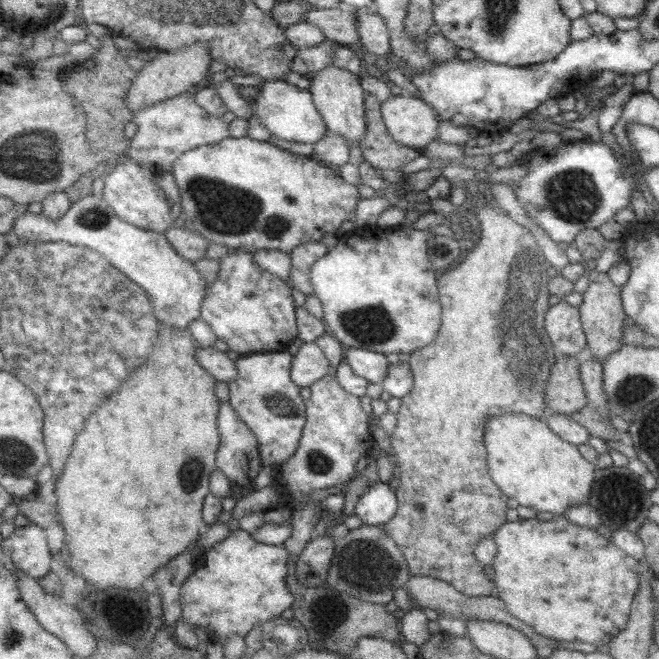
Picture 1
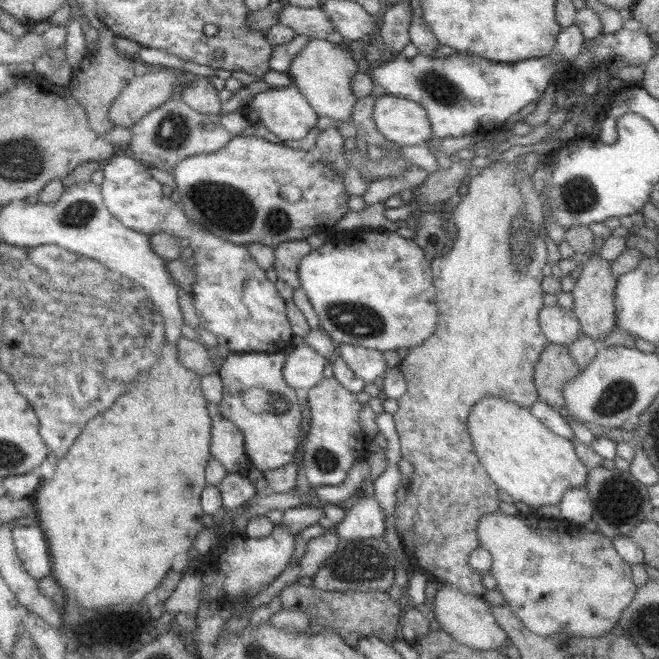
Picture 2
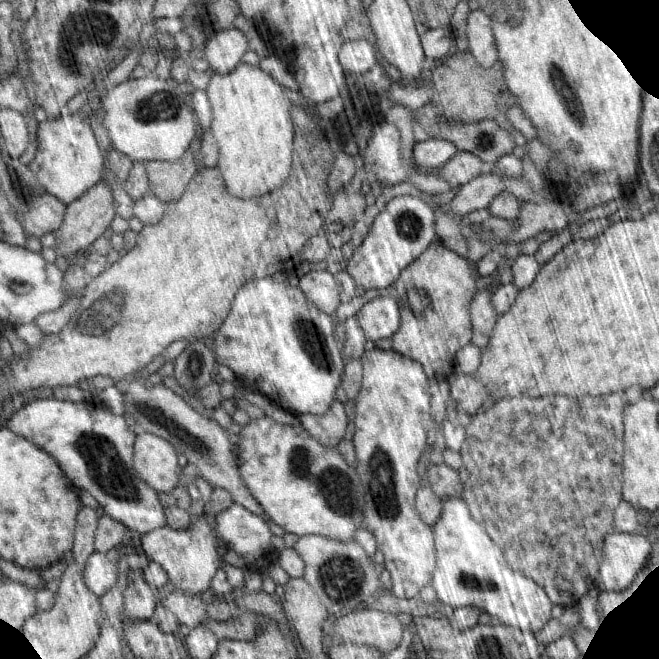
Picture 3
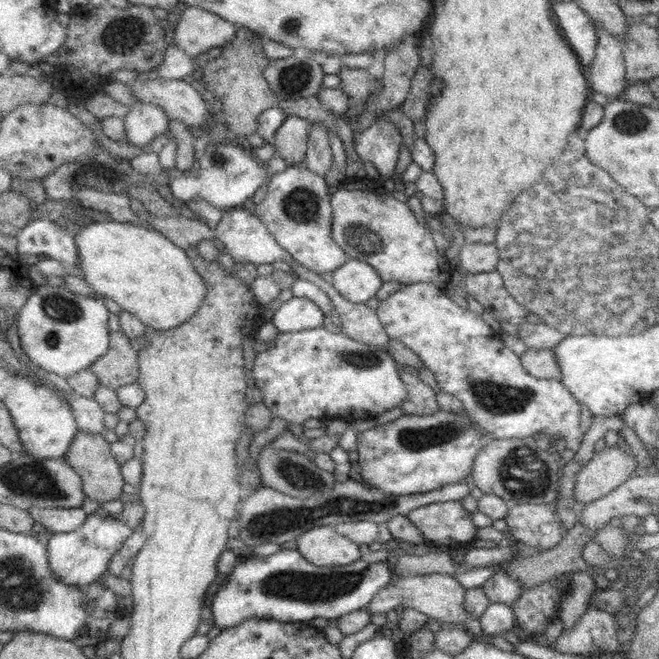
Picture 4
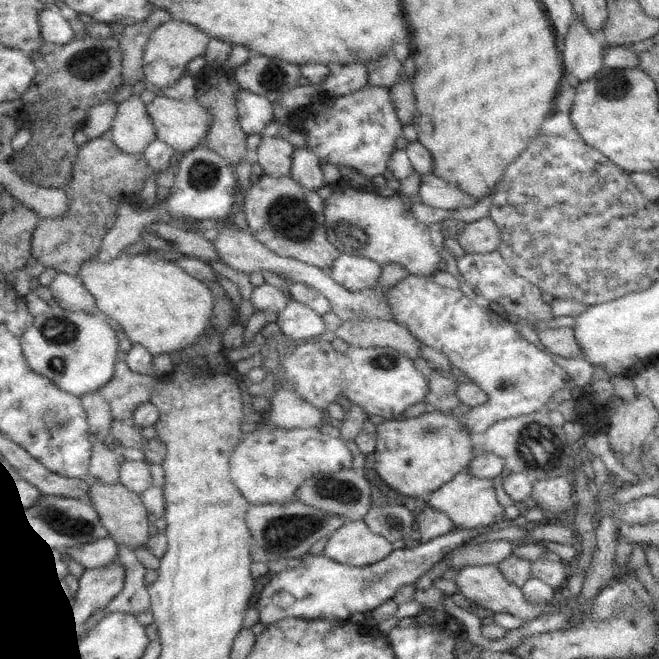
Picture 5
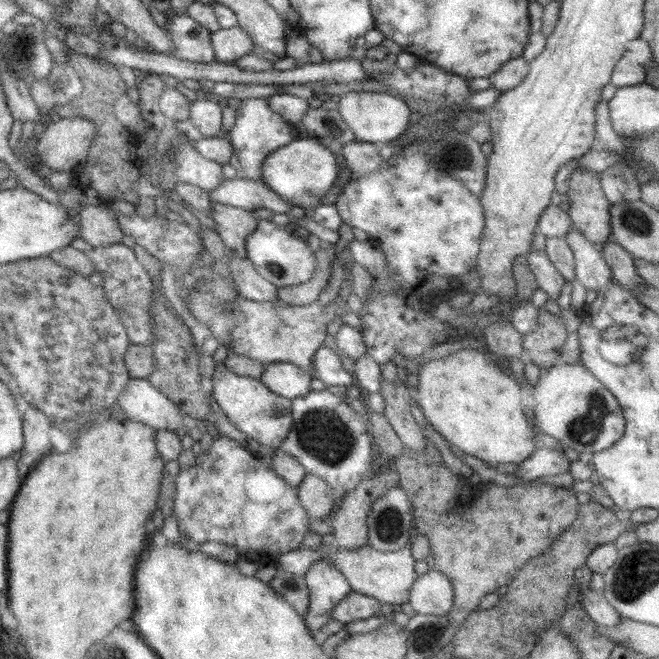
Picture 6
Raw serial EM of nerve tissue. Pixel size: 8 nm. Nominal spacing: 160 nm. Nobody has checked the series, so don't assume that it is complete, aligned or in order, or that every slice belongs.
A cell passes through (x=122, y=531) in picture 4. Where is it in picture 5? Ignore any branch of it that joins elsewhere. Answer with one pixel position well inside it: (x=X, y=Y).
(x=97, y=587)

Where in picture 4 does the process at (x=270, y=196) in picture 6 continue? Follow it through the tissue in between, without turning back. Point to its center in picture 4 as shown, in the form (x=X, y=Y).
(x=468, y=361)

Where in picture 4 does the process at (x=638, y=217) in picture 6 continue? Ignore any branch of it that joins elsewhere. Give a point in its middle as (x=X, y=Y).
(x=27, y=482)

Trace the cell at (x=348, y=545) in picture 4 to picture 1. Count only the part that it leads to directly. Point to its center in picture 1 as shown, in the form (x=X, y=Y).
(x=411, y=122)

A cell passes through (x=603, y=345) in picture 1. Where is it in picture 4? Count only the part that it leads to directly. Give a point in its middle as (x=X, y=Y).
(x=100, y=479)

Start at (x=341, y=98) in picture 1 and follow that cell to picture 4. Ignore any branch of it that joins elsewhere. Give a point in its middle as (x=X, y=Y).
(x=439, y=596)

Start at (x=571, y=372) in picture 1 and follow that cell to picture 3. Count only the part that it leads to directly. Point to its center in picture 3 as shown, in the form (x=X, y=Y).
(x=167, y=181)

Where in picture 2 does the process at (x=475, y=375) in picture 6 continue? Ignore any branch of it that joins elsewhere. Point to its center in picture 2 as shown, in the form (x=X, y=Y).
(x=535, y=467)

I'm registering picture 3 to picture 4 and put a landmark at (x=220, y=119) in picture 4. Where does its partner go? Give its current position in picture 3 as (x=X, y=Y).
(x=423, y=111)

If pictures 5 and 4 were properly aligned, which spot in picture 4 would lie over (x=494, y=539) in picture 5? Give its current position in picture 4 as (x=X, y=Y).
(x=469, y=556)

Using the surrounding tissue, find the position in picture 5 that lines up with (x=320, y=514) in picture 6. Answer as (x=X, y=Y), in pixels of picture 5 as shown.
(x=272, y=154)

